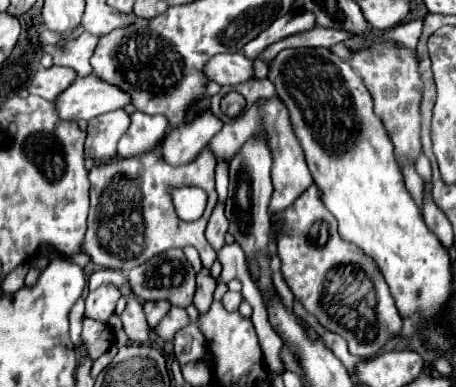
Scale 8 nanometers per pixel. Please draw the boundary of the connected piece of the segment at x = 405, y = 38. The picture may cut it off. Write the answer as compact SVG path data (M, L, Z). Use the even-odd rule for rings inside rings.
M412 20L412 22L400 24L398 28L392 28L390 32L384 32L382 38L384 40L394 40L394 42L400 42L400 44L406 44L410 48L416 48L420 34L422 34L422 20Z

